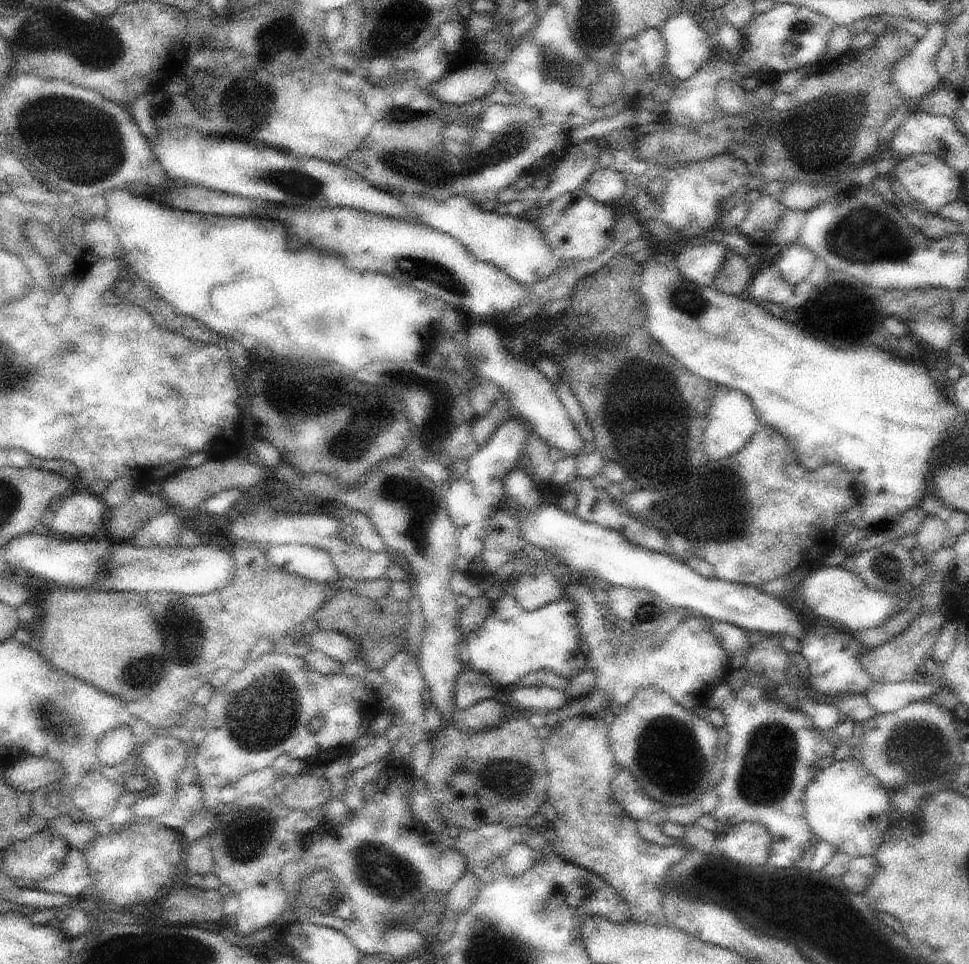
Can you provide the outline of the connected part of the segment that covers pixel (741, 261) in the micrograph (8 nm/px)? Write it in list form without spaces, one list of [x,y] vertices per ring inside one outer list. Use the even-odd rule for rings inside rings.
[[[730,251],[714,281],[714,287],[720,292],[740,297],[748,295],[752,281],[751,268],[745,257]]]

